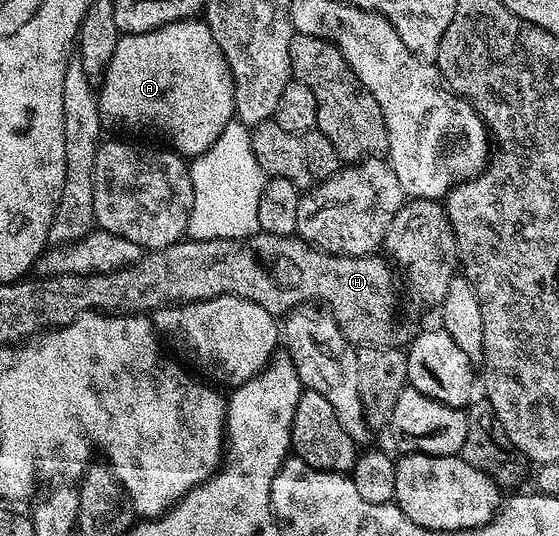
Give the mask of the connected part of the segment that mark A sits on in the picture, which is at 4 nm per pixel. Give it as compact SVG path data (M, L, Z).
M204 20L172 22L151 32L121 34L111 64L107 64L99 79L96 96L97 107L106 123L118 122L129 130L154 130L169 141L166 143L172 149L189 160L207 152L211 144L223 136L223 128L235 118L235 84L231 68Z

